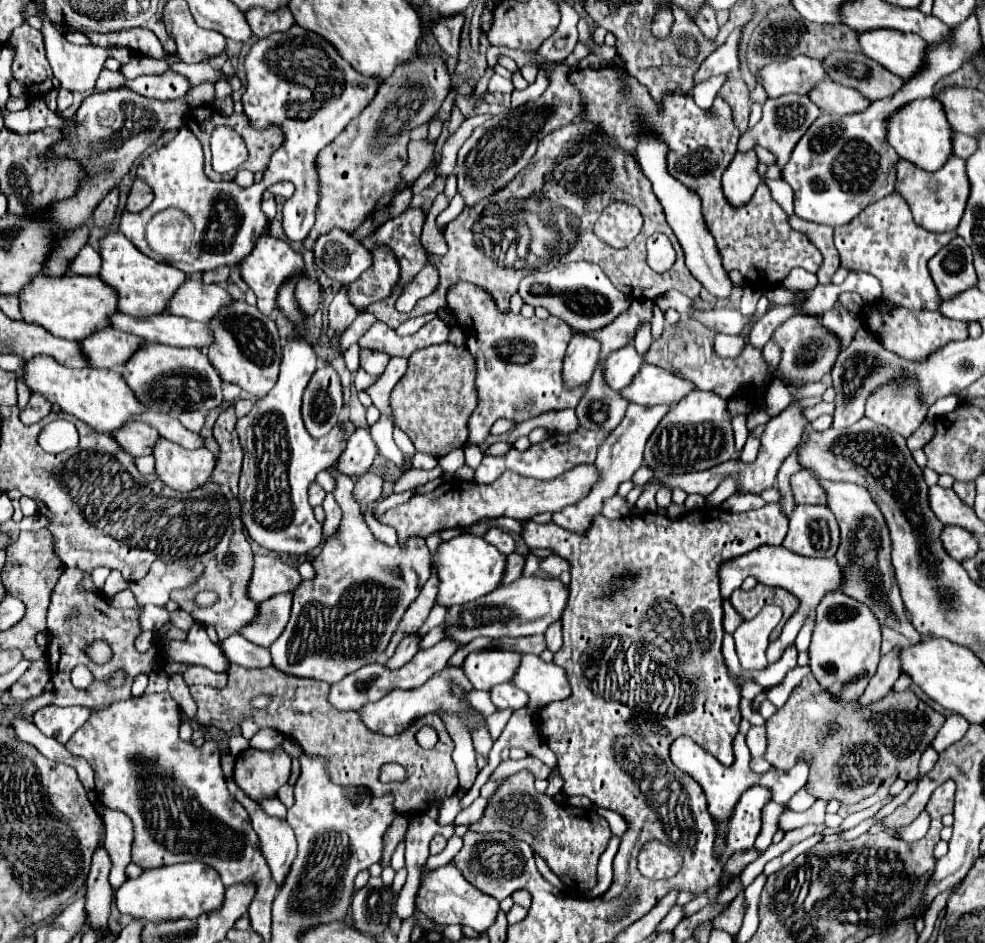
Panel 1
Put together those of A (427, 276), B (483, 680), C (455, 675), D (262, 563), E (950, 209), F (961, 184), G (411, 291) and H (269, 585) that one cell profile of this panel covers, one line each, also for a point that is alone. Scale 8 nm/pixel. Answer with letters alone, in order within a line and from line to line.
A G
B
C
D H
E F

